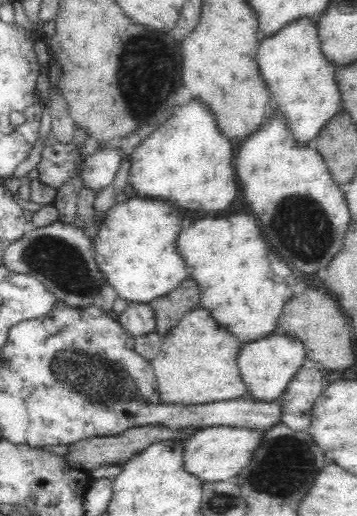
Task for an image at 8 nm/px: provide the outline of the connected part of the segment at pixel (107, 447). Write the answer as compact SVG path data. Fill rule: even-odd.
M137 427L127 431L123 436L116 437L89 437L67 444L67 449L63 453L62 461L69 468L91 471L104 465L123 465L129 461L133 455L143 453L145 449L149 449L151 445L163 442L183 441L189 434L175 434L173 432L165 432L164 429L158 427Z

